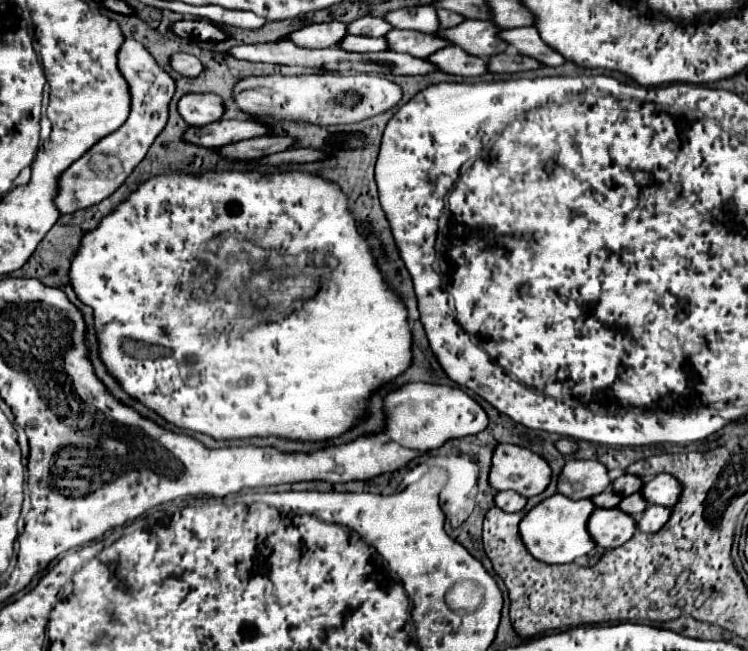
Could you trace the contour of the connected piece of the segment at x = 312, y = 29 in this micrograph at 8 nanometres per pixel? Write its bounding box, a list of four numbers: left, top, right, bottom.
[283,22,347,48]

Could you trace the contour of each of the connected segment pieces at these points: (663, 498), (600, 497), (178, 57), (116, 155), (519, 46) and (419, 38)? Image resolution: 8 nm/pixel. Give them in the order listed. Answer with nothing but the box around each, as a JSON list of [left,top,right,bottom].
[[639,474,681,508],[591,488,621,508],[169,52,203,78],[55,38,175,214],[497,26,565,66],[385,30,447,58]]

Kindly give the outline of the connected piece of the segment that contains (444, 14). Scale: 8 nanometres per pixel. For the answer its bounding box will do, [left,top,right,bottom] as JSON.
[437,10,463,28]

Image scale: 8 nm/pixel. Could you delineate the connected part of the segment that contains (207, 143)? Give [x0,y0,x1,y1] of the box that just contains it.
[183,120,269,148]

